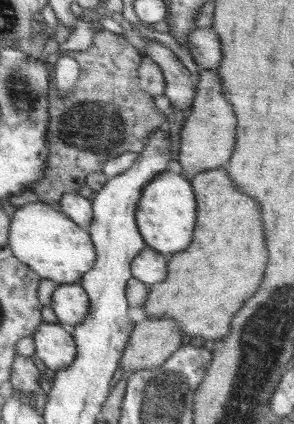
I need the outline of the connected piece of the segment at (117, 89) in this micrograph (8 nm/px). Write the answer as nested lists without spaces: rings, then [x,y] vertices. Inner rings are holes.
[[[100,30],[92,46],[78,52],[92,52],[96,63],[78,64],[78,82],[65,98],[59,97],[54,76],[50,76],[49,158],[43,177],[32,186],[42,202],[55,207],[65,194],[78,193],[90,172],[103,172],[105,162],[119,154],[140,153],[149,134],[167,126],[167,113],[154,105],[154,96],[140,88],[138,67],[144,56],[124,36]]]

